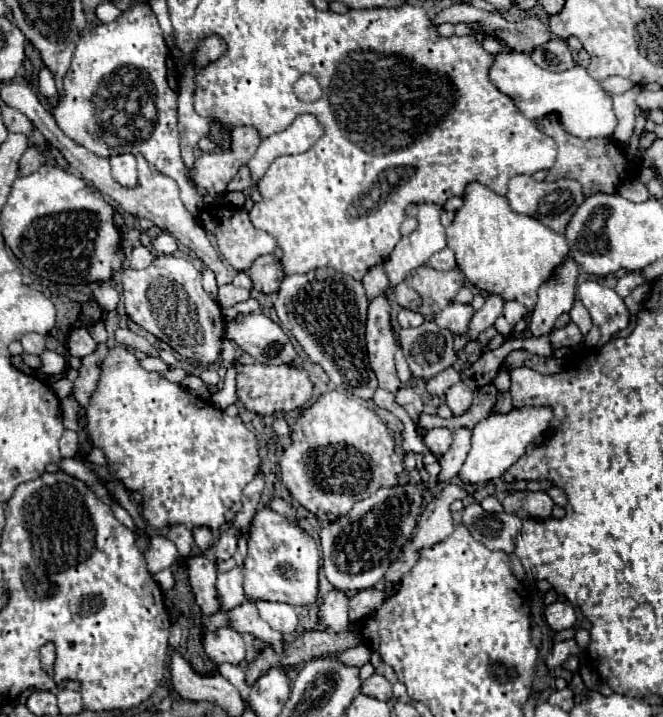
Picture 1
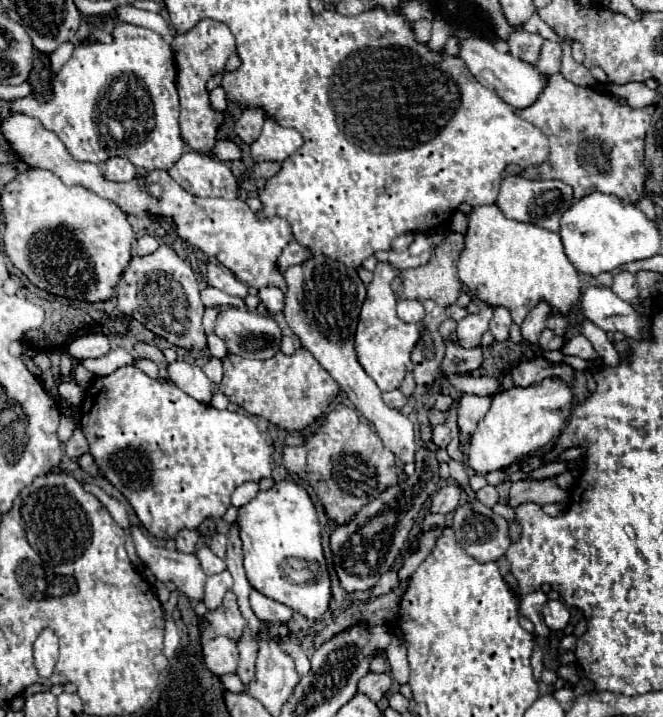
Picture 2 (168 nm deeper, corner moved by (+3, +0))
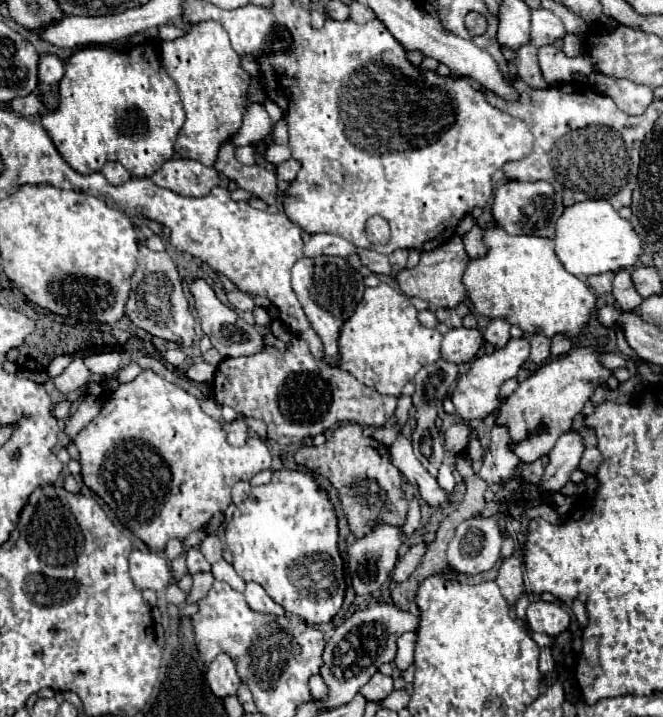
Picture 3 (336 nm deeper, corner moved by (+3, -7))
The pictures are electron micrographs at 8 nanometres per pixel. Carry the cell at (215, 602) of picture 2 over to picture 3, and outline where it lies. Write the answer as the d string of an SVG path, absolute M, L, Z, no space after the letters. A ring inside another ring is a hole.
M221 559L219 563L215 563L211 573L213 573L213 577L215 577L217 581L229 583L235 591L243 591L243 589L245 589L245 581L235 573L235 569L233 569L225 559Z

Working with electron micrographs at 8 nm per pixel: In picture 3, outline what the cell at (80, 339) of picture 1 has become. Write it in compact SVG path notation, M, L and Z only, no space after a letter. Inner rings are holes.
M117 351L95 353L95 355L85 357L83 361L85 361L85 365L91 373L97 373L97 375L103 375L103 377L111 377L121 367L121 357L119 357Z

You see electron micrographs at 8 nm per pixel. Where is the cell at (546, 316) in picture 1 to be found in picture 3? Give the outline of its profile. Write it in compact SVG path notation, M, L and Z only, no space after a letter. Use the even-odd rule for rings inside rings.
M523 335L519 339L511 339L505 345L505 349L499 349L499 351L493 351L491 355L483 355L479 359L475 359L471 371L459 379L457 387L451 393L451 401L453 401L461 421L485 419L487 415L495 413L495 409L501 405L501 401L499 401L499 387L501 387L501 383L511 379L511 377L517 377L519 369L529 359L529 349L531 349L529 335Z

